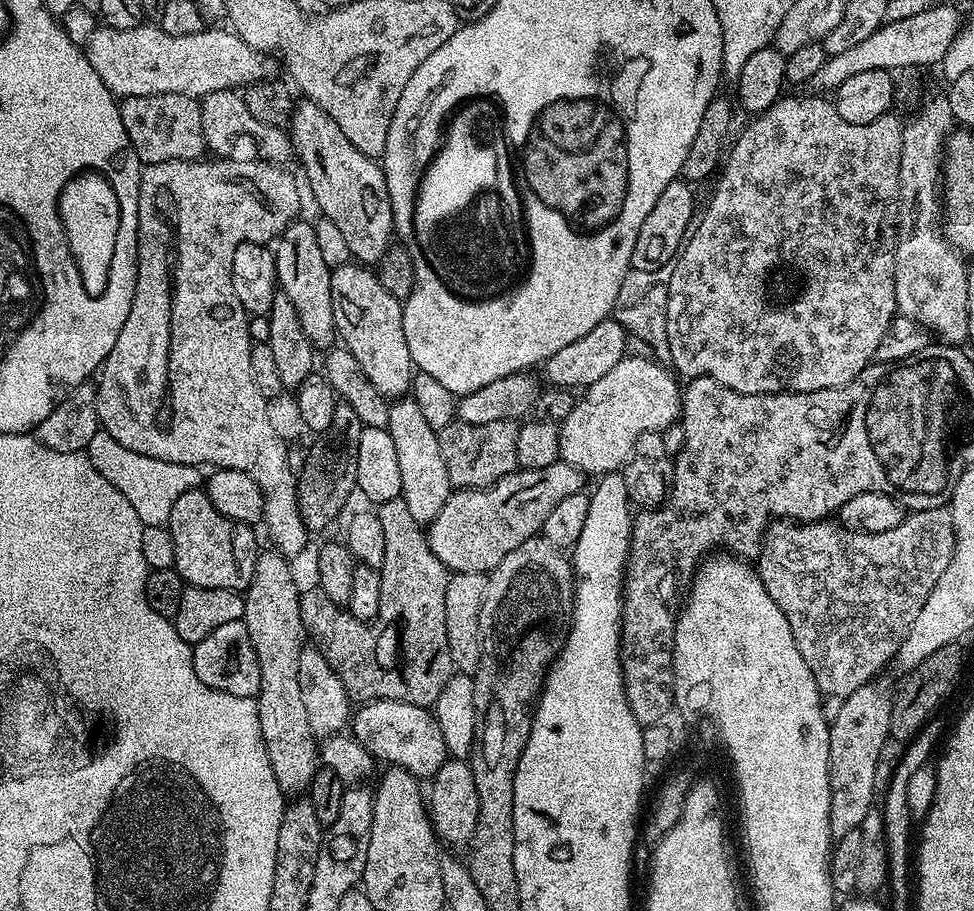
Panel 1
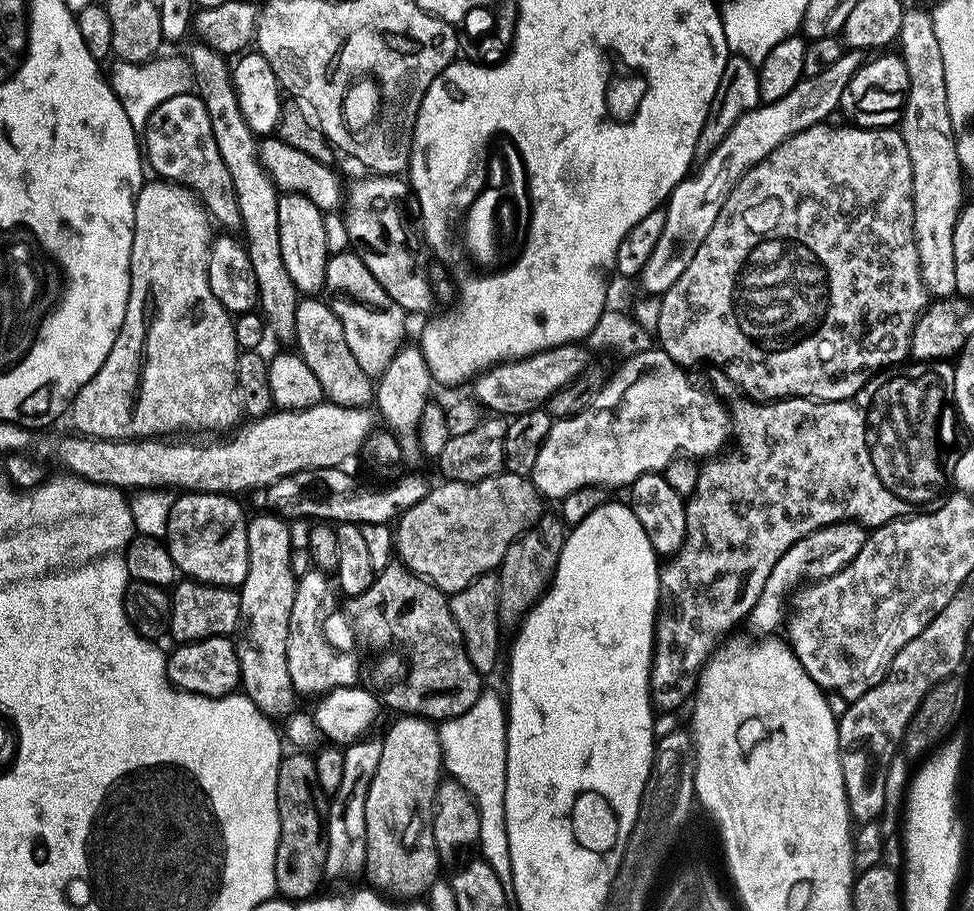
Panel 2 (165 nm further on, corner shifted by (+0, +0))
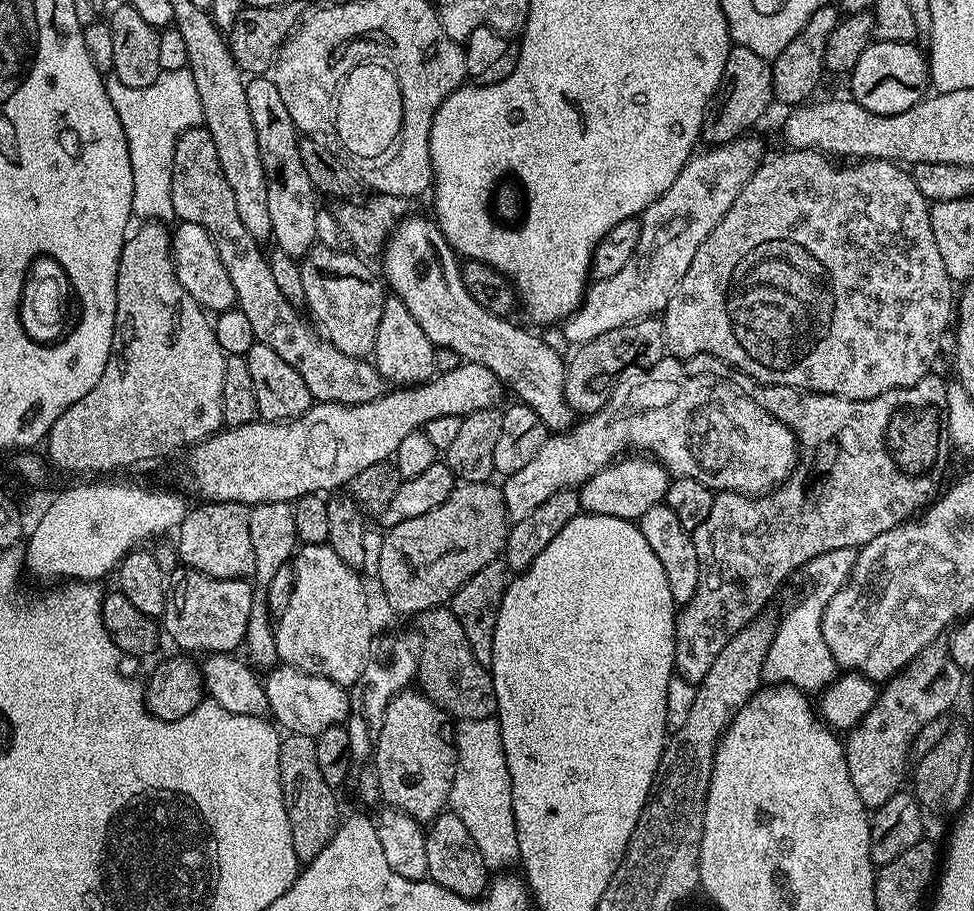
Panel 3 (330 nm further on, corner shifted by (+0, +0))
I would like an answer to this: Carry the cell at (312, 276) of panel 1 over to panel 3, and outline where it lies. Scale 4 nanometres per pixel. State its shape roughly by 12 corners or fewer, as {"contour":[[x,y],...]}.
{"contour":[[268,78],[247,81],[268,175],[271,239],[293,258],[316,244],[318,192],[298,126]]}

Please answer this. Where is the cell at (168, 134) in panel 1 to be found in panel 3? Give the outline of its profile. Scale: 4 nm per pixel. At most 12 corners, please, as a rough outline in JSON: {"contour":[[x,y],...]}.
{"contour":[[214,138],[176,140],[172,200],[210,234],[257,341],[313,401],[384,395],[375,363],[342,354],[279,290],[242,226]]}

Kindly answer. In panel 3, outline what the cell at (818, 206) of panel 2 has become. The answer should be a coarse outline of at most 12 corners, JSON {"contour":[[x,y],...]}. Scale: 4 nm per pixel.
{"contour":[[765,159],[663,310],[676,358],[869,400],[954,282],[891,160]]}

